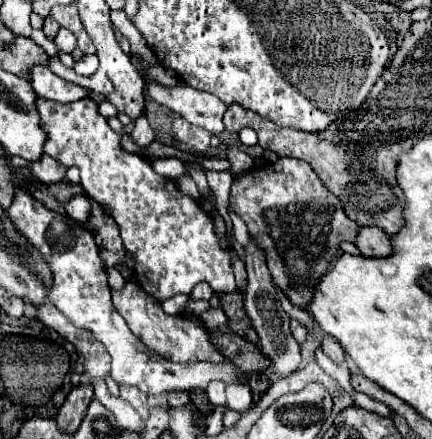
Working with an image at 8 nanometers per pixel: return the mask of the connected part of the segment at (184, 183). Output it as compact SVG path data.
M183 175L183 177L179 177L179 189L183 191L183 193L187 193L189 197L193 197L195 201L199 201L201 199L201 193L199 193L199 189L197 189L197 185L195 185L195 181L189 177L189 175Z

